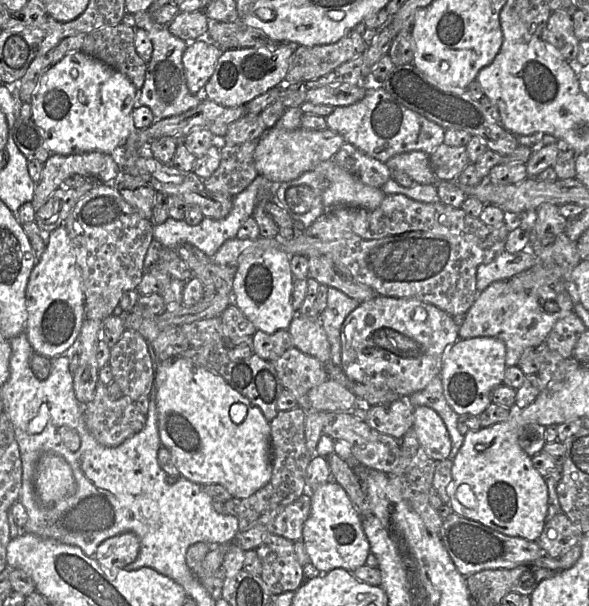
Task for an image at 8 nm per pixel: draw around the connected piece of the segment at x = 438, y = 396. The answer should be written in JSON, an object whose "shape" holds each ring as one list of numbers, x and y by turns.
{"shape":[[441,376,434,377,423,390,409,396,409,403,412,407,430,407,440,415,452,442,452,449,448,458,454,459,463,445,464,435,457,428,460,415,451,408,444,396]]}

